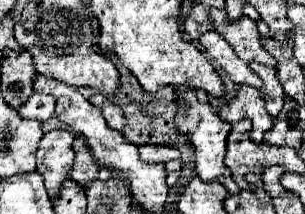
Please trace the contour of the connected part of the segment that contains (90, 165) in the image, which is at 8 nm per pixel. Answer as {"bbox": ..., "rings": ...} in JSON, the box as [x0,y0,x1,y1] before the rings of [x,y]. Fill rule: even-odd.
{"bbox":[70,138,102,188],"rings":[[[76,138],[74,140],[74,152],[76,152],[76,158],[74,158],[74,166],[70,170],[70,178],[80,184],[82,188],[86,188],[90,182],[94,180],[102,180],[102,168],[98,166],[98,162],[92,158],[90,150],[86,148],[86,142],[84,138]]]}

